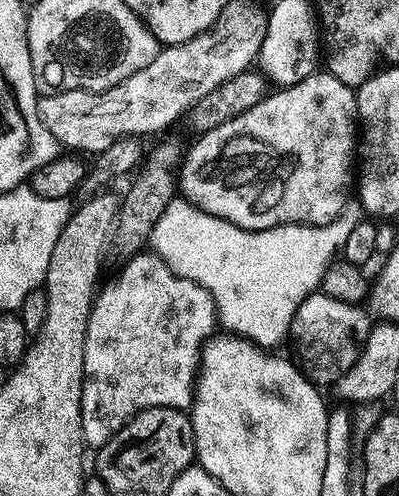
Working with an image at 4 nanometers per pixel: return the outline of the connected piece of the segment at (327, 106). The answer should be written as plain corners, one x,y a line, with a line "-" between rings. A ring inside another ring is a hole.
315,71
300,83
287,85
274,92
260,103
256,103
256,107
244,111
244,115
236,115
236,119
201,134
195,140
198,142
191,149
185,150
182,164
176,174
177,192
200,211
216,215
242,229
271,229
277,225
326,225
329,221
336,220
346,202
351,200
352,186
356,181
356,142
360,137
360,129
356,124
358,99
355,90
340,83
340,79
336,79
329,71

